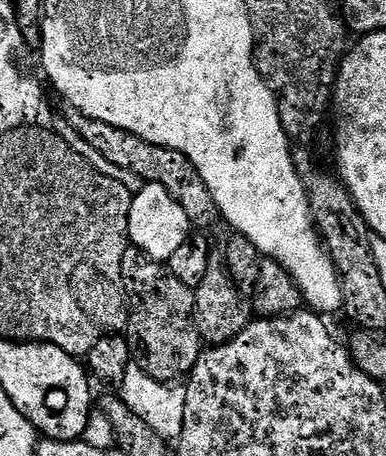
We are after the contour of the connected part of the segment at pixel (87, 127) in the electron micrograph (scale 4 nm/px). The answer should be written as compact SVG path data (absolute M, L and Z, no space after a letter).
M74 111L70 115L70 123L75 129L73 132L79 138L88 141L98 153L108 158L112 164L144 177L146 175L145 178L168 188L170 195L188 213L190 222L195 228L206 229L202 227L210 227L216 221L219 222L218 206L215 205L215 201L205 181L200 177L199 171L192 165L191 159L186 154L164 146L152 145L151 142L144 141L143 138L136 137L135 134L128 133L127 130L116 129L115 126L107 122L96 121L84 114Z

